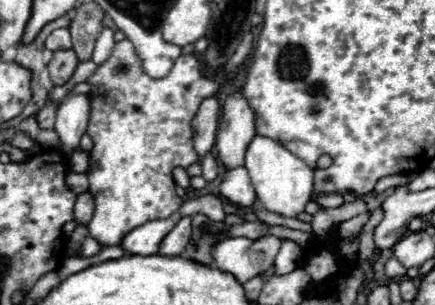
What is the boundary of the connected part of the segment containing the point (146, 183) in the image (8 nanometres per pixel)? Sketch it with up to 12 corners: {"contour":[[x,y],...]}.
{"contour":[[128,39],[88,79],[88,235],[180,209],[172,169],[220,89],[192,53],[164,79]]}

